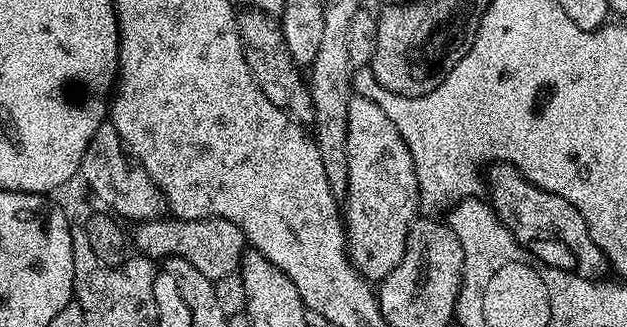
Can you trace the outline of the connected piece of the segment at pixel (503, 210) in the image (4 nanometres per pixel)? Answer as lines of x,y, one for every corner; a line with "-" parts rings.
495,163
486,170
485,189
491,192
489,204
497,216
502,219
503,225
509,232
516,235
523,233
552,233
569,252
575,256
578,272
592,279
608,272
609,262
603,252
593,243
593,235
589,235
589,227
573,207
561,195
553,195
541,187
537,187
532,181
527,181
519,174
519,171
506,163

